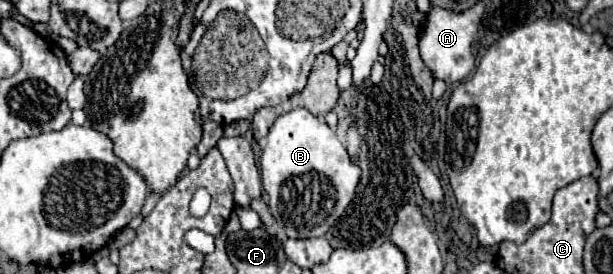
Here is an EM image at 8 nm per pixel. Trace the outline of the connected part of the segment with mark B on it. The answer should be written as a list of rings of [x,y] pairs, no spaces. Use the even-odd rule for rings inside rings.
[[[295,107],[289,113],[283,113],[277,117],[273,127],[269,129],[269,135],[265,139],[265,147],[261,151],[259,169],[265,193],[269,195],[269,209],[277,223],[281,223],[281,231],[291,239],[311,239],[311,237],[323,237],[327,229],[341,217],[341,213],[347,209],[347,205],[353,199],[357,181],[361,171],[357,165],[351,163],[347,149],[337,139],[335,131],[319,117],[315,117],[305,107]]]

